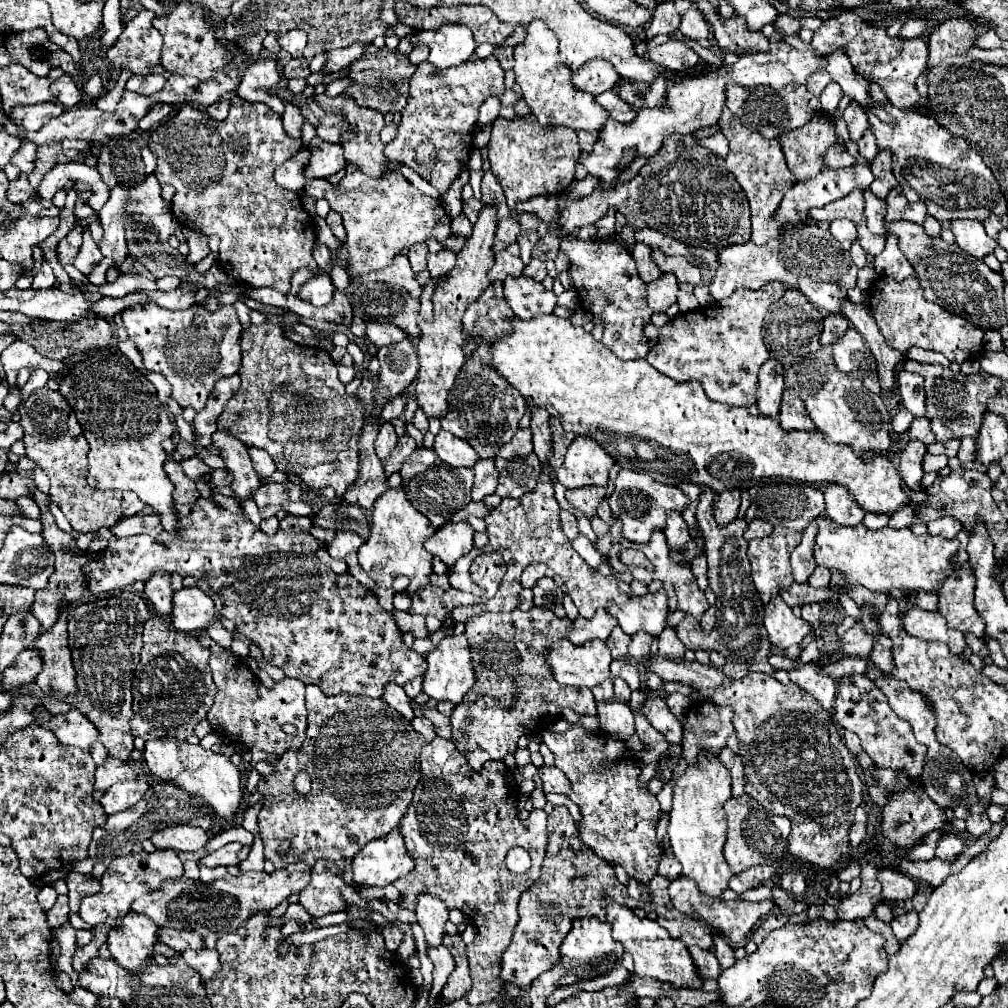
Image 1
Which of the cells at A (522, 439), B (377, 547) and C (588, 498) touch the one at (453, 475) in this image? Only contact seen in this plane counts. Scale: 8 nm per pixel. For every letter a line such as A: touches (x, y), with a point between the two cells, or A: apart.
A: apart
B: touches (418, 509)
C: apart

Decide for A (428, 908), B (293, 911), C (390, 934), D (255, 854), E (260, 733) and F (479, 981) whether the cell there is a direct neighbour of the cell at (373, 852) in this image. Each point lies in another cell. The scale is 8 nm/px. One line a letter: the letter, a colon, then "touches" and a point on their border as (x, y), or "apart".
A: apart
B: apart
C: apart
D: apart
E: apart
F: touches (407, 854)

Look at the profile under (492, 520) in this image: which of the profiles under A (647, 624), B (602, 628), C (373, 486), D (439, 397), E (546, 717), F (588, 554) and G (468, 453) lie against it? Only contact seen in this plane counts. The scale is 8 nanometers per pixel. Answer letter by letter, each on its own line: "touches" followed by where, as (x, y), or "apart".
A: touches (620, 604)
B: touches (594, 613)
C: apart
D: apart
E: touches (492, 611)
F: touches (581, 557)
G: apart

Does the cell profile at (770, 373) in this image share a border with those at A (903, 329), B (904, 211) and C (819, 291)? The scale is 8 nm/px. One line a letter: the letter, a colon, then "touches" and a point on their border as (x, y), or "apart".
A: apart
B: apart
C: apart

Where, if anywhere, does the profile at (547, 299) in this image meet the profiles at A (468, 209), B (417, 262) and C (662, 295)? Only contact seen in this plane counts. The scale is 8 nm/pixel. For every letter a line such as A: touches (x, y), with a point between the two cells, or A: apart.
A: apart
B: apart
C: apart

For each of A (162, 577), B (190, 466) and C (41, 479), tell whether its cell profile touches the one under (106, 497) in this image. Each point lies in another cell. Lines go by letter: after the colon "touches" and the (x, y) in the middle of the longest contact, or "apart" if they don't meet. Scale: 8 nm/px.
A: apart
B: apart
C: touches (47, 476)

